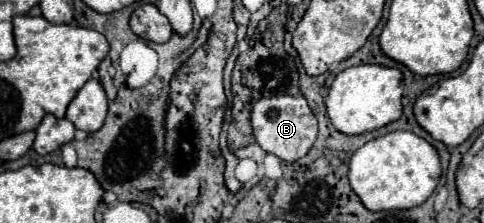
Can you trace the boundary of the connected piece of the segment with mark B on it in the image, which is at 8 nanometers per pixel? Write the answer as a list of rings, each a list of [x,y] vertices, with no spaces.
[[[275,95],[259,99],[251,111],[251,125],[257,143],[267,153],[281,157],[287,163],[295,163],[297,159],[305,157],[317,139],[317,119],[303,97]]]

